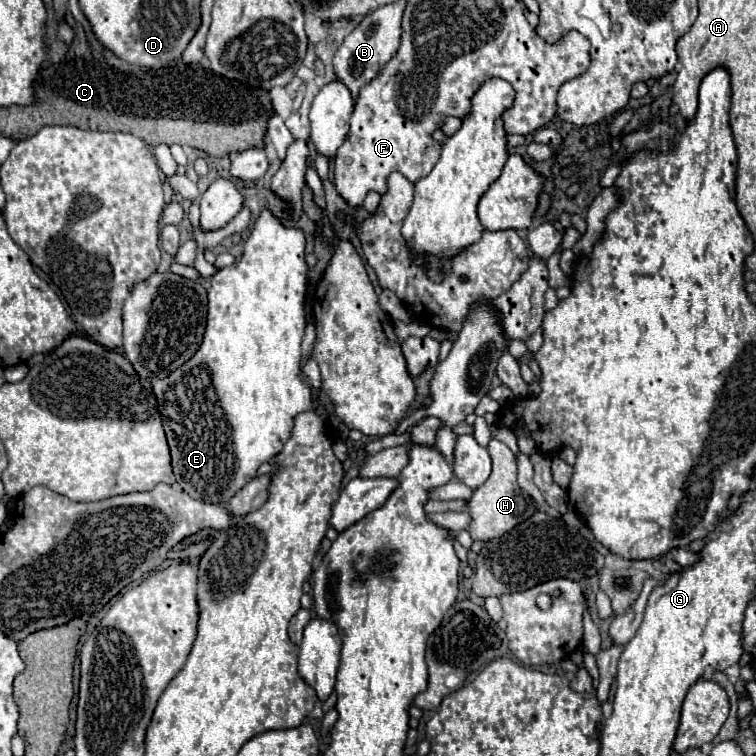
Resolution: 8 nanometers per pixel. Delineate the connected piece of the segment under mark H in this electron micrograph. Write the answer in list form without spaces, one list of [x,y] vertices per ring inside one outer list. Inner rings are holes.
[[[492,438],[488,444],[488,452],[492,458],[492,474],[472,494],[472,498],[468,500],[468,508],[466,508],[466,512],[472,516],[468,532],[474,540],[500,538],[508,530],[512,530],[514,526],[524,522],[524,518],[530,518],[536,512],[532,498],[528,498],[528,494],[524,494],[524,490],[520,490],[520,486],[516,482],[516,456],[510,452],[510,448],[504,442]]]

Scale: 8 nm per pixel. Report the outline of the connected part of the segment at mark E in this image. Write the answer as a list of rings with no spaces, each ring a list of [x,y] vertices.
[[[264,210],[260,214],[260,218],[256,220],[256,224],[254,224],[252,236],[244,242],[244,254],[238,258],[238,262],[234,266],[222,268],[210,280],[208,322],[206,322],[206,334],[204,334],[204,340],[202,340],[198,352],[184,366],[180,366],[180,370],[174,370],[168,378],[152,380],[152,388],[154,388],[156,400],[158,400],[158,410],[162,414],[162,424],[164,424],[164,432],[166,432],[168,446],[170,446],[172,472],[176,476],[178,486],[186,494],[190,494],[194,500],[200,500],[200,502],[206,502],[206,504],[226,504],[240,488],[244,488],[256,476],[256,470],[260,468],[260,464],[272,460],[282,450],[286,440],[292,436],[294,416],[300,414],[300,412],[316,410],[316,404],[312,400],[312,390],[310,390],[310,386],[304,384],[304,376],[302,376],[302,370],[300,370],[300,362],[302,362],[300,342],[302,342],[304,328],[306,328],[304,300],[306,300],[306,278],[308,278],[304,244],[306,244],[306,240],[304,240],[302,230],[284,228],[278,222],[278,218],[274,218],[268,210]]]

